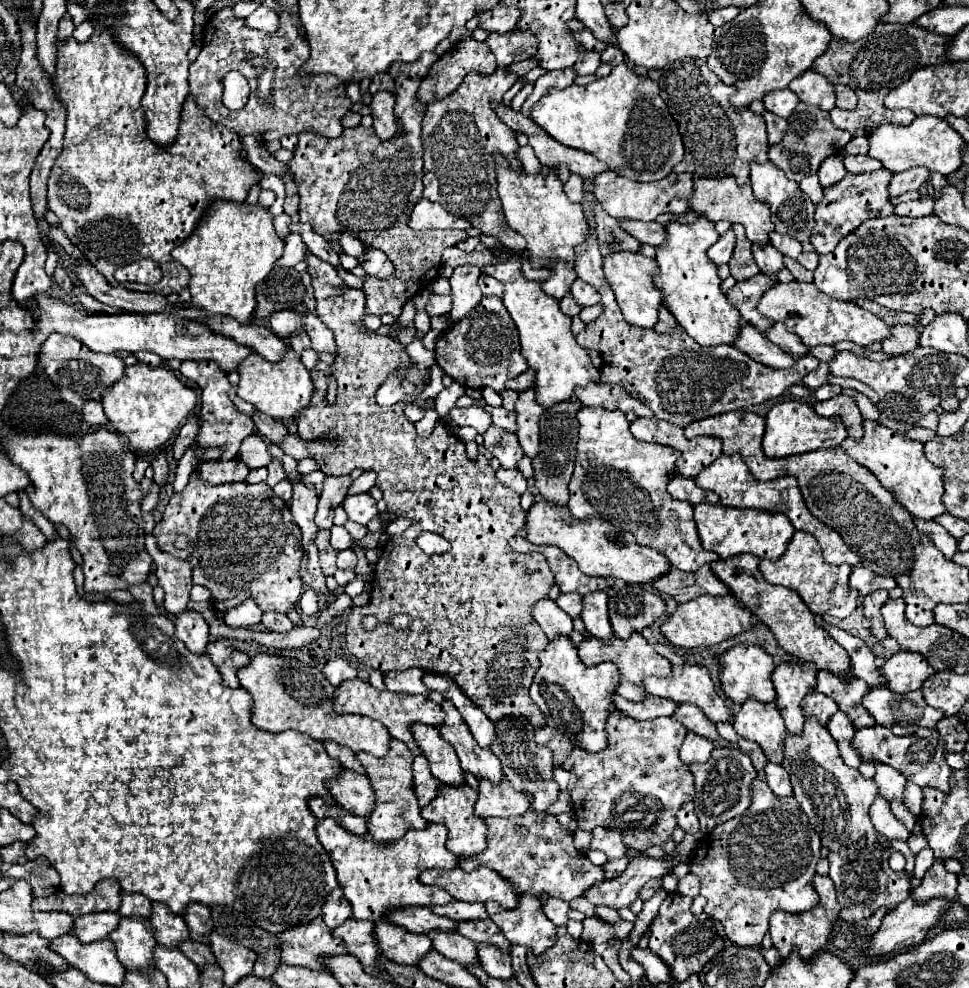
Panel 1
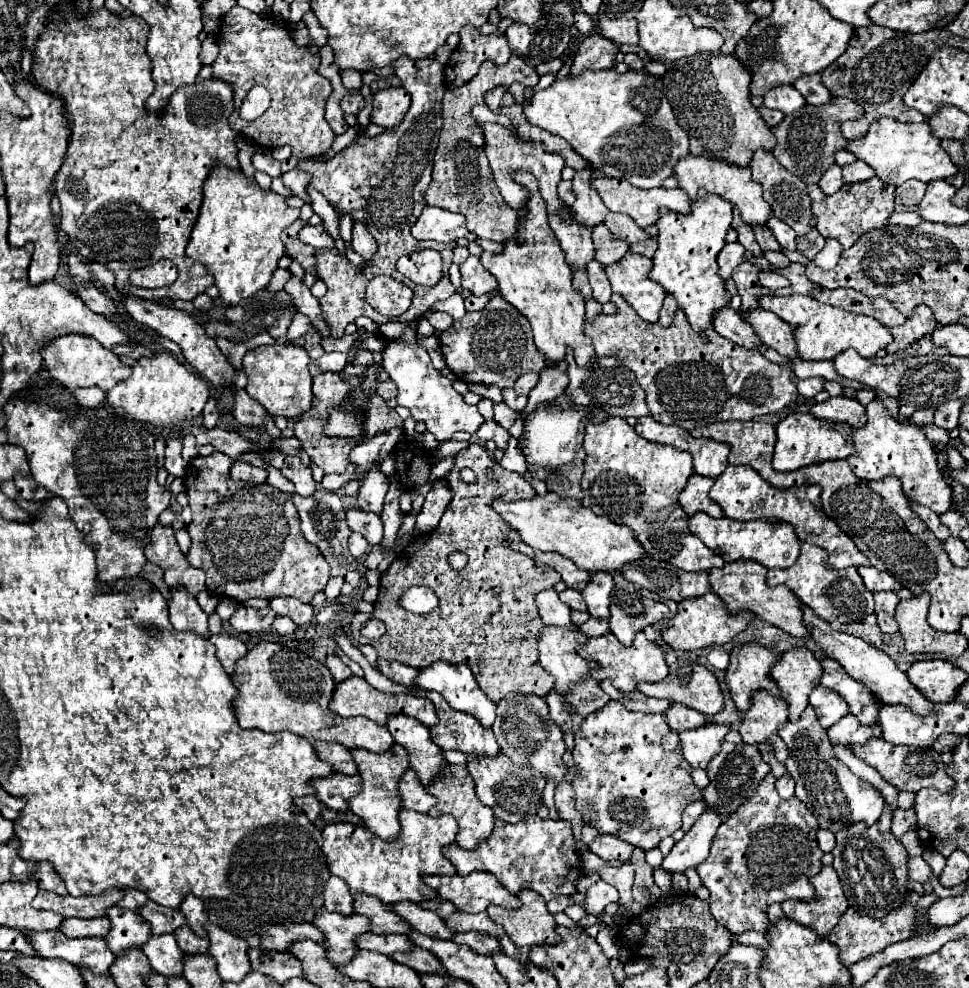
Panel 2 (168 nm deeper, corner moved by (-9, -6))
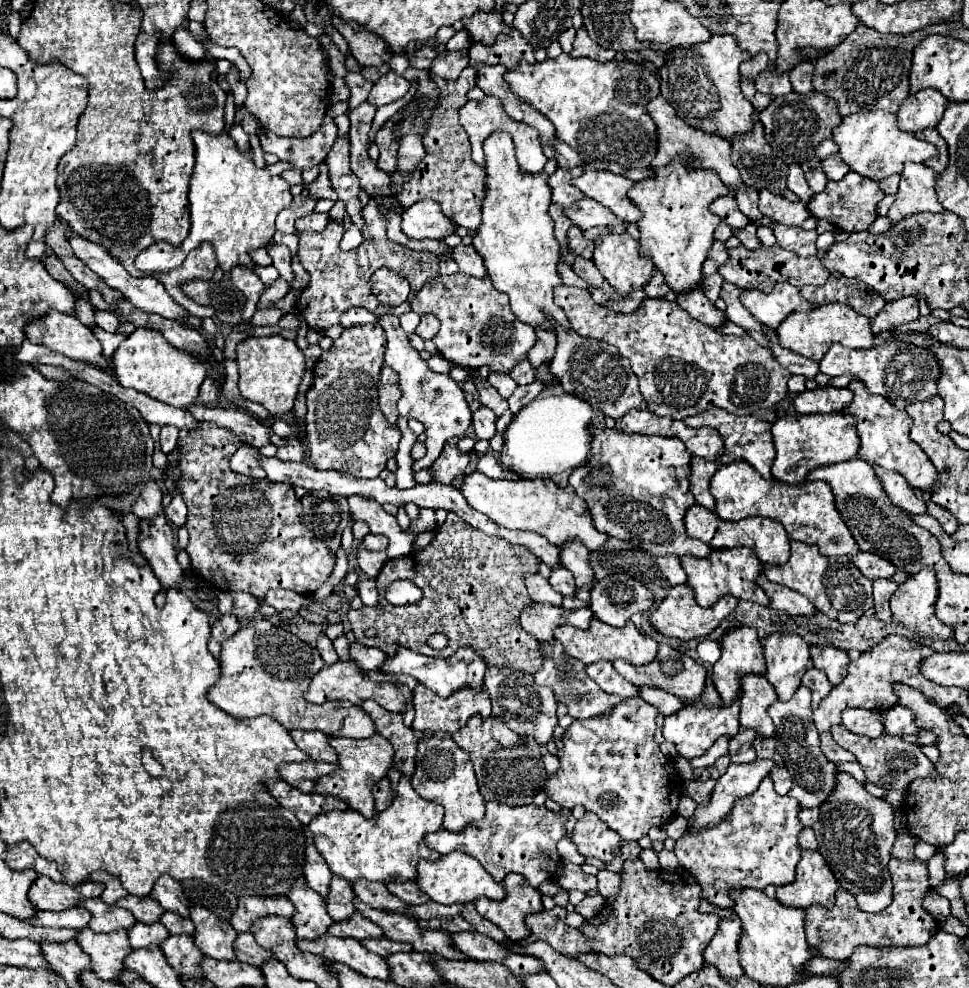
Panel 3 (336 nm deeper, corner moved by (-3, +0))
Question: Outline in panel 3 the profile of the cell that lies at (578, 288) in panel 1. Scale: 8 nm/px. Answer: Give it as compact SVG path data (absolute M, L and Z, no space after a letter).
M576 258L576 262L574 262L574 266L572 266L572 270L588 284L588 286L600 286L602 282L604 282L604 276L598 272L598 268L594 266L594 262L592 260L586 260L586 258Z

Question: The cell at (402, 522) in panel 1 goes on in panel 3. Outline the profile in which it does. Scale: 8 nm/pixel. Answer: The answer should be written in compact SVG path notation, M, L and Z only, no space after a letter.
M448 442L448 444L442 448L442 454L438 456L438 460L430 466L432 482L452 484L452 480L454 480L458 474L464 474L464 472L466 472L468 464L470 464L470 460L468 460L466 452L458 452L458 450L456 450L456 444L454 444L454 442Z

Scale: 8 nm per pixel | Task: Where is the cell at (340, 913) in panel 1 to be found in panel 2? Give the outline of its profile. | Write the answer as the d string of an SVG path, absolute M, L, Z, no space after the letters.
M330 876L324 886L324 908L340 914L352 914L352 894L340 876Z

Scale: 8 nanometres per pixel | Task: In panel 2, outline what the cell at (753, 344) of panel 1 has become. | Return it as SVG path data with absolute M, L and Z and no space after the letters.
M732 308L716 310L716 318L712 320L712 328L722 338L728 338L728 340L736 342L742 348L754 348L756 350L760 346L760 338L752 330L752 326L748 326L742 320L742 316L736 310L732 310Z

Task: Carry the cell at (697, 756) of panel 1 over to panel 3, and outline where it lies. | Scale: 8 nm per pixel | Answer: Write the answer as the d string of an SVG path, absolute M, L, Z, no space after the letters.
M734 700L730 706L704 706L704 704L688 704L682 710L678 710L672 716L664 718L664 740L674 742L676 750L680 756L692 760L696 756L702 756L720 736L734 736L740 730L740 722L738 722L738 712L740 712L740 704L738 700Z

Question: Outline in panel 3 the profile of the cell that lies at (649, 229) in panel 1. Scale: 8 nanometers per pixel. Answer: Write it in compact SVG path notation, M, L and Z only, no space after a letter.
M582 198L578 202L578 206L574 206L570 212L566 212L566 216L572 220L572 224L580 226L582 230L612 228L620 222L606 206L602 206L600 202L592 200L592 198Z

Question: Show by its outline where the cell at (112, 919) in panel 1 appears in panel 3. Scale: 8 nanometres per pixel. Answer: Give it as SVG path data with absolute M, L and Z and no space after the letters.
M70 908L70 910L62 910L62 912L44 912L38 910L34 914L34 920L30 920L34 926L50 926L50 928L74 928L74 930L82 930L88 926L92 914L82 908Z

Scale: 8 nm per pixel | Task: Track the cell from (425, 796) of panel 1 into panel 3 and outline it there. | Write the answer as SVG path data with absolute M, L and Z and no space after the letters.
M382 778L382 782L376 784L376 810L382 812L386 806L390 806L392 800L394 800L394 792L392 792L390 780Z

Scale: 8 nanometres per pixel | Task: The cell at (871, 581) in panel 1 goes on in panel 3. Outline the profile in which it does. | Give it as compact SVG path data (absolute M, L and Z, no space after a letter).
M858 552L858 556L854 556L852 562L870 580L892 578L892 574L896 572L896 568L888 560L880 560L876 554L870 552Z

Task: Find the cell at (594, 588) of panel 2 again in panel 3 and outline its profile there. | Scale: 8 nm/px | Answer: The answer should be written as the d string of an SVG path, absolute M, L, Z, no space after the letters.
M578 542L568 544L568 548L560 550L560 556L562 556L562 566L574 574L578 588L594 588L596 578L590 566L590 552L586 552L582 544Z

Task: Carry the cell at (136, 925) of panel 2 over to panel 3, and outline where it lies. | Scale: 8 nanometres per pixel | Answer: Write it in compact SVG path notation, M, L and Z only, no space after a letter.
M88 898L88 900L82 900L82 904L78 904L86 910L92 912L92 920L90 920L90 928L98 934L106 934L106 932L114 932L118 928L132 928L136 924L136 918L134 914L118 908L118 906L110 906L110 904L104 904L100 898Z

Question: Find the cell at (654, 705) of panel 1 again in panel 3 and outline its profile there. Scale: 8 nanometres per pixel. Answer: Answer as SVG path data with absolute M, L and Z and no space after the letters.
M598 662L598 664L590 664L586 666L588 676L608 694L618 694L624 698L632 698L632 696L640 696L640 688L630 684L628 680L624 680L610 662Z

